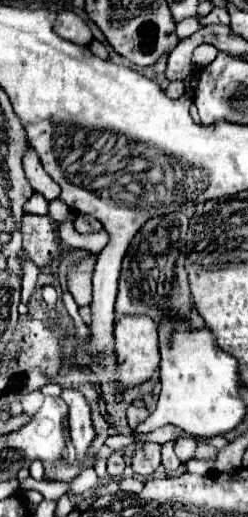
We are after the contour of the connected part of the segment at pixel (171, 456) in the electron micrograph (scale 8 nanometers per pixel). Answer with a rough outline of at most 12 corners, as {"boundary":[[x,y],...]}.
{"boundary":[[173,441],[163,445],[163,467],[177,469],[181,461],[173,451]]}

